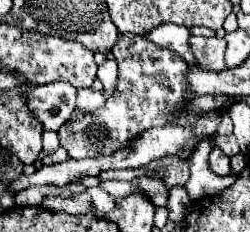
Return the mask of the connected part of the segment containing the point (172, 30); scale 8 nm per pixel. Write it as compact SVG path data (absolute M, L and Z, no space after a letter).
M166 23L156 27L156 31L152 31L152 35L146 35L152 43L156 43L158 47L170 49L176 55L180 55L190 67L196 65L196 57L192 55L192 47L190 47L190 29L184 25L174 25L174 23Z

